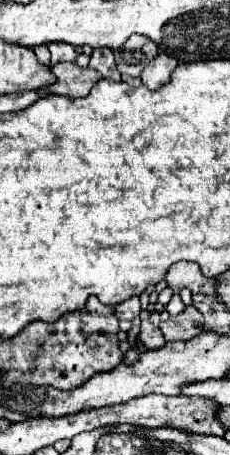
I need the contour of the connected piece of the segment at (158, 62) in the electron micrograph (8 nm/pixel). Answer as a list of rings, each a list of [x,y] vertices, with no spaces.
[[[158,54],[146,68],[144,68],[144,72],[142,72],[142,84],[144,86],[148,86],[150,90],[154,90],[154,88],[158,88],[160,84],[166,84],[168,80],[170,80],[170,74],[172,74],[172,70],[176,68],[176,60],[174,58],[170,58],[170,56],[166,56],[166,54]]]

